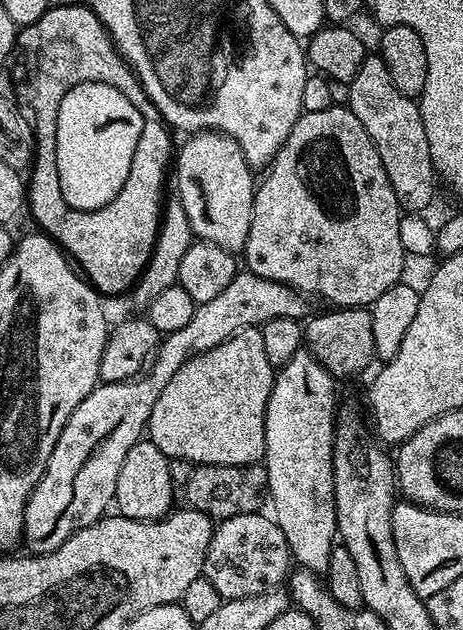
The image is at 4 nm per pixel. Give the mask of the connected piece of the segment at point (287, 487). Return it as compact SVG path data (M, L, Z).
M306 347L299 349L289 363L278 366L275 382L265 411L265 451L263 461L267 468L269 505L275 508L273 520L281 527L281 535L291 548L296 566L316 575L326 574L329 555L337 544L337 511L335 510L335 476L333 475L333 447L335 446L336 378L332 377Z

